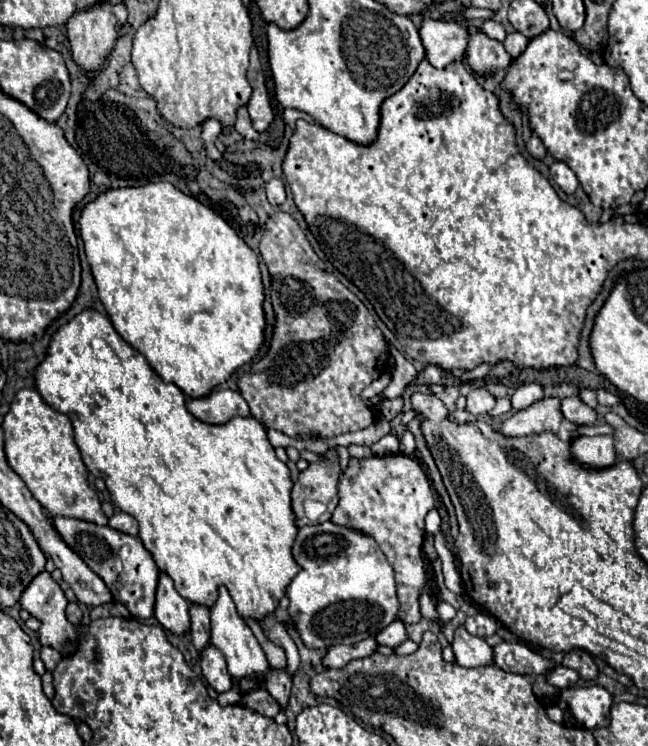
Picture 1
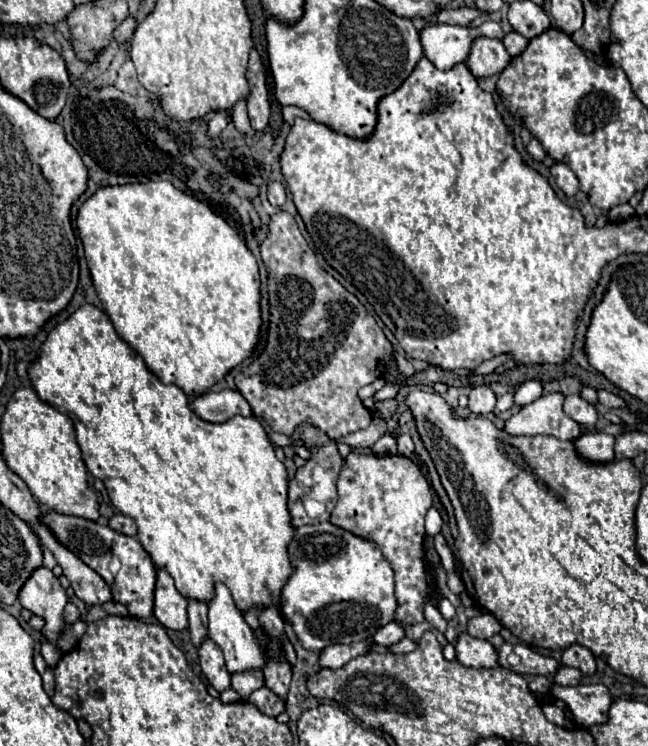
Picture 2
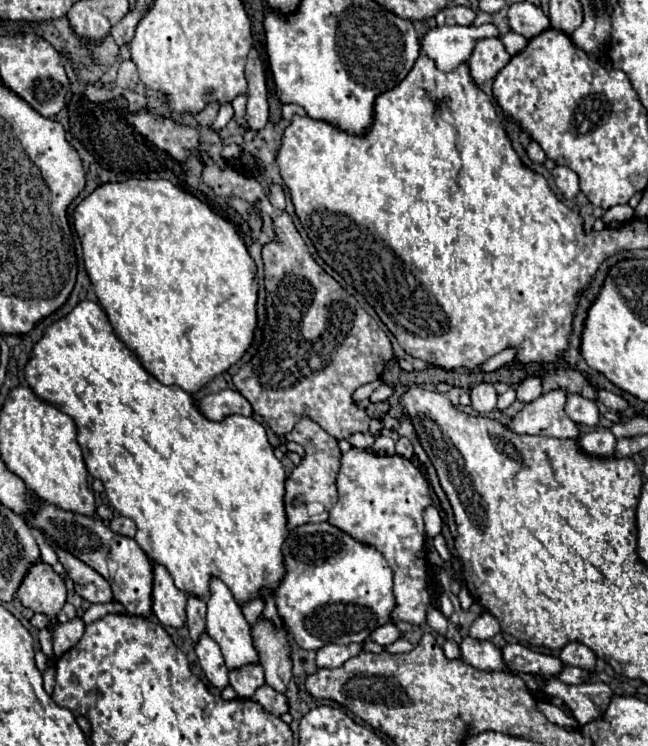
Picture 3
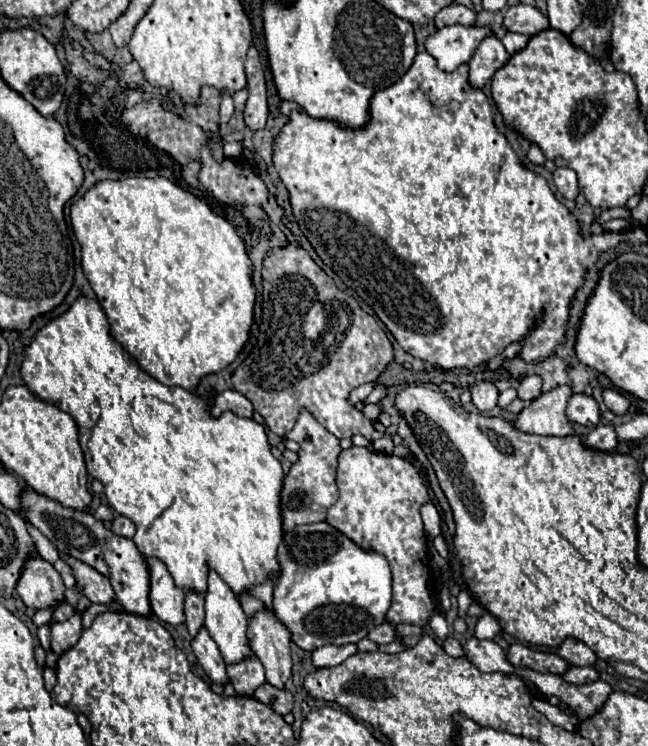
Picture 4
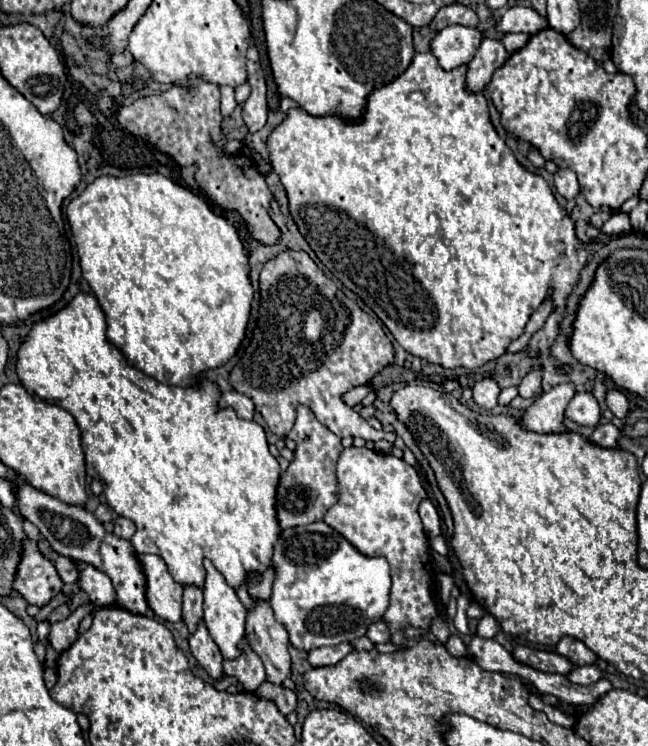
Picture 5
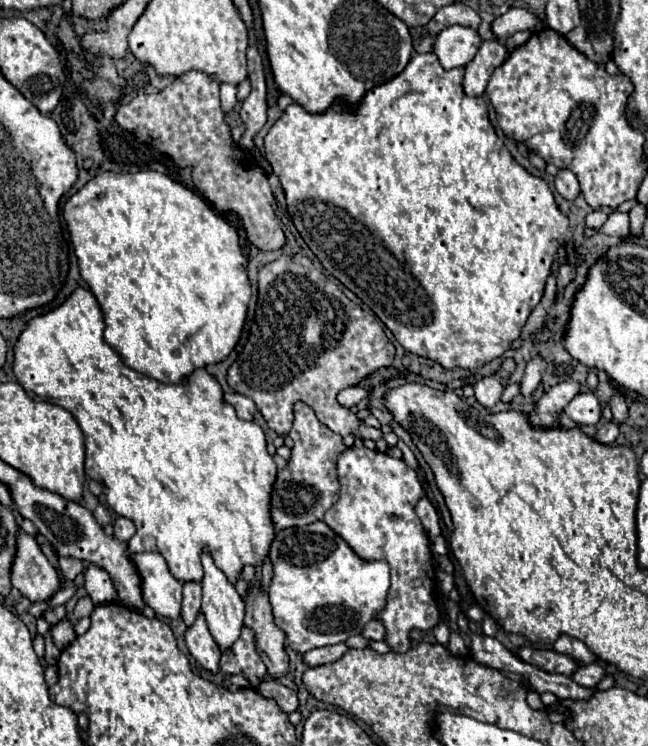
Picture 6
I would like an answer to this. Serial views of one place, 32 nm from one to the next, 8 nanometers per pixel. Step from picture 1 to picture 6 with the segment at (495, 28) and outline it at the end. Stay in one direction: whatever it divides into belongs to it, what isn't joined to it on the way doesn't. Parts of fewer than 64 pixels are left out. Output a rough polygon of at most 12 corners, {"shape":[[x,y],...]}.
{"shape":[[448,26],[434,40],[444,70],[466,66],[480,34]]}

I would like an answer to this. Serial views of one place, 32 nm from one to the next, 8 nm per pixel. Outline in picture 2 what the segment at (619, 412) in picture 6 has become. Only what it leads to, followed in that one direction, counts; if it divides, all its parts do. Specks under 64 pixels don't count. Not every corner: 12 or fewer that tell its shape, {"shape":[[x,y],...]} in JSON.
{"shape":[[598,390],[598,402],[608,408],[624,406],[624,400],[612,392]]}

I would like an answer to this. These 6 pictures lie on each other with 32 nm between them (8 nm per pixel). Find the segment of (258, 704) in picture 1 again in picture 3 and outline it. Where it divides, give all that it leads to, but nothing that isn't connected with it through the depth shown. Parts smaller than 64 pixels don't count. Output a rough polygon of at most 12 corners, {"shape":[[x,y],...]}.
{"shape":[[260,686],[250,700],[274,716],[288,712],[288,700],[268,686]]}

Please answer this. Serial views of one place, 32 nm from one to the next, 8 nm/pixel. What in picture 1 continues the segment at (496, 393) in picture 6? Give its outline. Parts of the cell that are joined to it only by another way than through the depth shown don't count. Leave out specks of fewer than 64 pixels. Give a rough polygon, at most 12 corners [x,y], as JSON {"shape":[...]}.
{"shape":[[476,388],[466,394],[466,410],[474,416],[492,410],[494,396]]}

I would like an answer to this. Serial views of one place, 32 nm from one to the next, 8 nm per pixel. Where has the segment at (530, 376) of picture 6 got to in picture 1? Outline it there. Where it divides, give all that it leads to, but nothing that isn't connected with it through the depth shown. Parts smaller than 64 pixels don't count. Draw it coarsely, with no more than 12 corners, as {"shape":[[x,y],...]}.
{"shape":[[536,382],[522,384],[512,396],[520,412],[544,400],[544,388]]}

